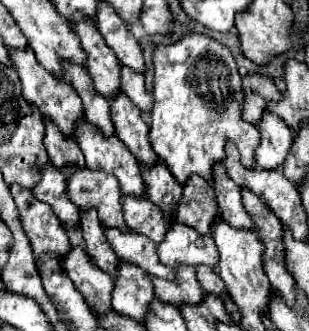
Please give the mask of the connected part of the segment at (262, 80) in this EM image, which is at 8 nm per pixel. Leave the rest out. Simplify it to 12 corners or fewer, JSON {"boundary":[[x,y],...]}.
{"boundary":[[242,77],[244,119],[258,125],[266,101],[280,99],[274,81]]}

